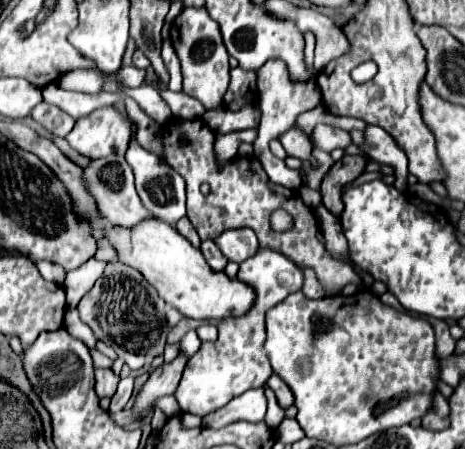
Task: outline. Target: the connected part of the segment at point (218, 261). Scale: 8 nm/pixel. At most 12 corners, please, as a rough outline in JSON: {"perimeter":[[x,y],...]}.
{"perimeter":[[213,240],[201,244],[207,264],[225,270],[229,260]]}

